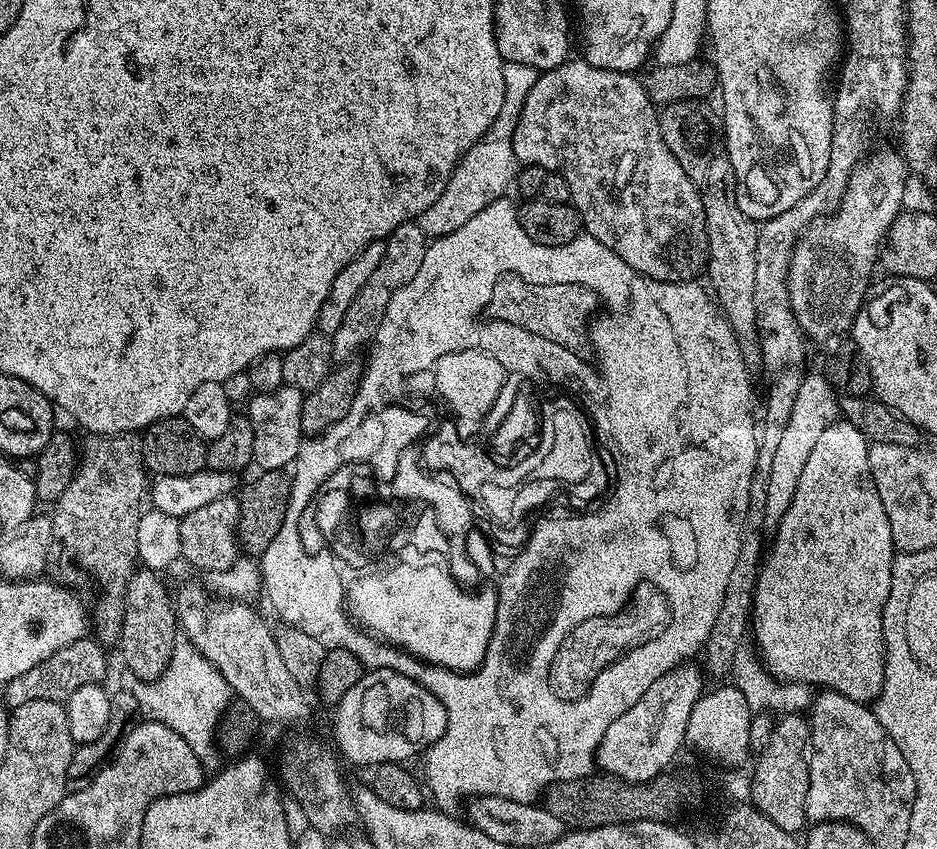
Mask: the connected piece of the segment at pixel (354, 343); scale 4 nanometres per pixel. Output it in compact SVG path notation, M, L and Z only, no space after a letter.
M416 222L398 226L398 230L392 232L386 241L386 254L378 265L378 270L374 270L373 276L366 281L366 286L362 286L358 298L354 298L350 310L346 310L346 318L342 318L342 326L338 326L338 330L331 333L333 361L351 361L355 357L352 355L364 343L367 345L375 337L377 330L380 329L382 318L386 314L386 306L389 305L390 298L399 287L410 282L421 269L422 258L426 255L429 243L429 237Z

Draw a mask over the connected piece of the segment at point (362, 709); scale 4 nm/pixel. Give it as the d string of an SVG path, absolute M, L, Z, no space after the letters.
M374 668L363 673L360 681L343 695L336 712L336 742L339 753L345 761L352 764L395 764L408 762L416 751L427 749L428 745L438 742L444 737L446 730L446 714L439 702L434 699L424 685L417 680L406 678L406 674L398 674L394 670Z

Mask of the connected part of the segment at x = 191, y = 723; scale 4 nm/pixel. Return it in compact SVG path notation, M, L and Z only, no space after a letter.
M180 642L172 652L166 670L157 680L133 679L131 683L130 691L134 698L138 698L141 713L151 723L170 726L174 734L186 738L186 746L200 756L200 763L205 769L221 767L222 753L218 747L216 728L220 724L220 715L232 703L234 693L216 665L210 663L192 643Z

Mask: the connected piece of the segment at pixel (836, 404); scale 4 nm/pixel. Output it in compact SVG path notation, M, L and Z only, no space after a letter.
M823 371L812 372L809 376L805 375L798 386L798 395L794 398L794 410L790 414L790 422L786 422L786 431L782 434L778 450L774 453L774 463L770 469L770 482L766 486L766 514L764 515L764 528L775 530L782 522L786 510L790 510L790 502L794 502L794 490L798 490L798 478L802 478L802 469L806 467L806 461L814 451L814 446L818 438L825 433L830 426L840 416L840 396L832 383Z

